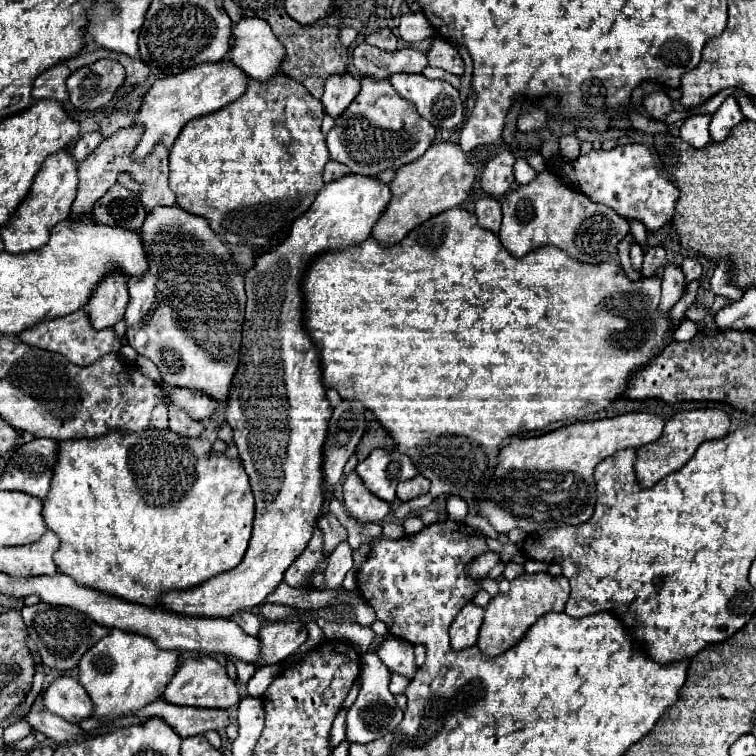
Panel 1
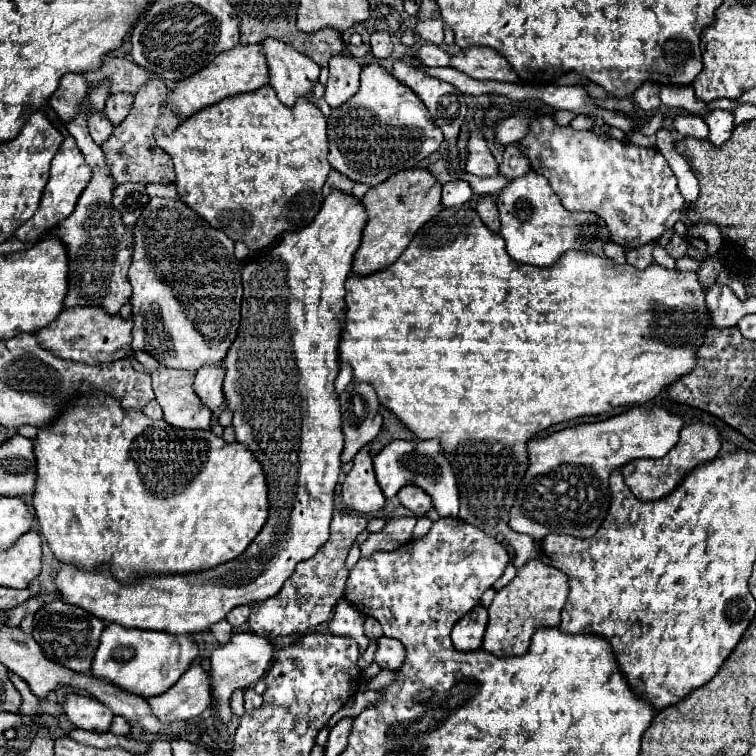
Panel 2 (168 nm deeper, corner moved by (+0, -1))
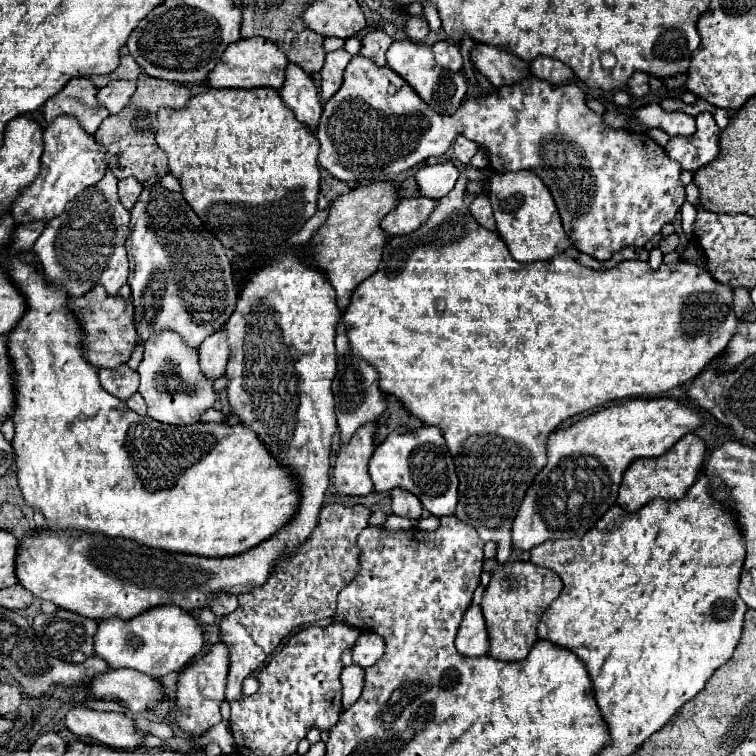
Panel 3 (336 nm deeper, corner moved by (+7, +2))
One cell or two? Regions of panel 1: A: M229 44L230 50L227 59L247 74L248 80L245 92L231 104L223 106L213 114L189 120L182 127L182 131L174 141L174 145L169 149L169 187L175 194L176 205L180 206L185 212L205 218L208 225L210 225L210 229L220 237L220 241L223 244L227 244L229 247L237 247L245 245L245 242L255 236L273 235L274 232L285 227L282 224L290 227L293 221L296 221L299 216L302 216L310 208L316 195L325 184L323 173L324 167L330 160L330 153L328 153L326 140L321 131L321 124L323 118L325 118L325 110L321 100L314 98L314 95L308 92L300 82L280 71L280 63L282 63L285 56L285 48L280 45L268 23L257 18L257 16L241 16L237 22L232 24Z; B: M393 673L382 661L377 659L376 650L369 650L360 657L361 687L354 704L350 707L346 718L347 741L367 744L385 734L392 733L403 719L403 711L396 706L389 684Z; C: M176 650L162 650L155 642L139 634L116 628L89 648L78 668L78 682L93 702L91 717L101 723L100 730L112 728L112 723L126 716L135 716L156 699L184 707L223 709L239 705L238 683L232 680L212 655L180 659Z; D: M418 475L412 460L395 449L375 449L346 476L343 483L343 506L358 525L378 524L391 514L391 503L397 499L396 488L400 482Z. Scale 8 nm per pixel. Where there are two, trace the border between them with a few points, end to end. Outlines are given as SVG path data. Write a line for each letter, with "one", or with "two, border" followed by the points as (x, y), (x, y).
A: two, border (279, 71), (262, 80), (248, 77)
B: one
C: two, border (181, 661), (167, 682), (160, 696), (161, 698)
D: two, border (353, 473), (357, 475), (361, 483), (368, 490), (390, 503)

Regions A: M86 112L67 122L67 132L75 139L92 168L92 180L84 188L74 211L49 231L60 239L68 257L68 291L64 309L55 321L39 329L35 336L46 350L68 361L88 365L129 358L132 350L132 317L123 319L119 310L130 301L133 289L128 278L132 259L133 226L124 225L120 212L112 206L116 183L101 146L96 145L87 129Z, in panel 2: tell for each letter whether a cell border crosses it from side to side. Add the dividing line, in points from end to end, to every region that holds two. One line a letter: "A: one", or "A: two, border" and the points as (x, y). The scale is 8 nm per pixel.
A: two, border (65, 308), (77, 305), (98, 305), (103, 306), (110, 313), (118, 314)

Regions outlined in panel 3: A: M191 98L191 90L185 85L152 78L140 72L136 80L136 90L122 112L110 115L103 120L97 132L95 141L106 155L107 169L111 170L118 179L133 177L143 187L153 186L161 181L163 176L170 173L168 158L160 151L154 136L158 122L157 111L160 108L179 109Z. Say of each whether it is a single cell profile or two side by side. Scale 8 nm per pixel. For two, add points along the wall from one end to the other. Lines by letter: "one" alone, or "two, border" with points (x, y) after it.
A: one

